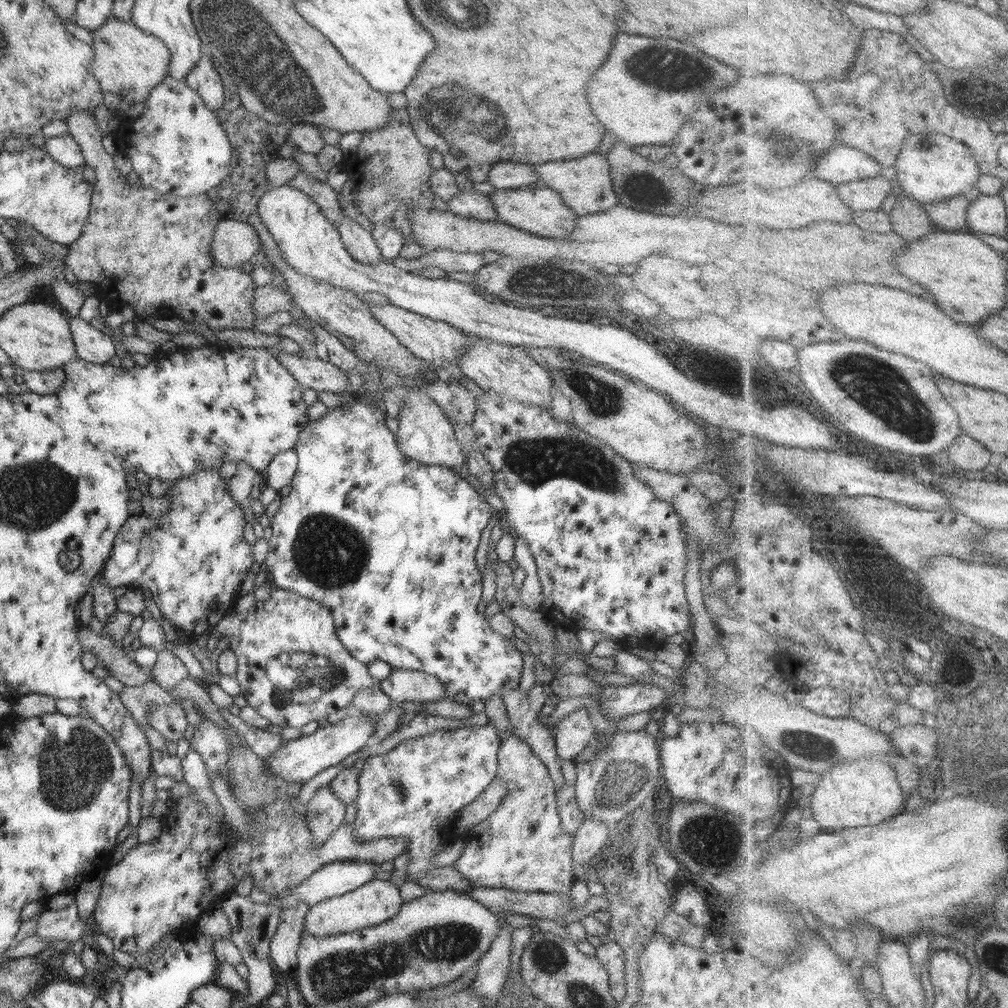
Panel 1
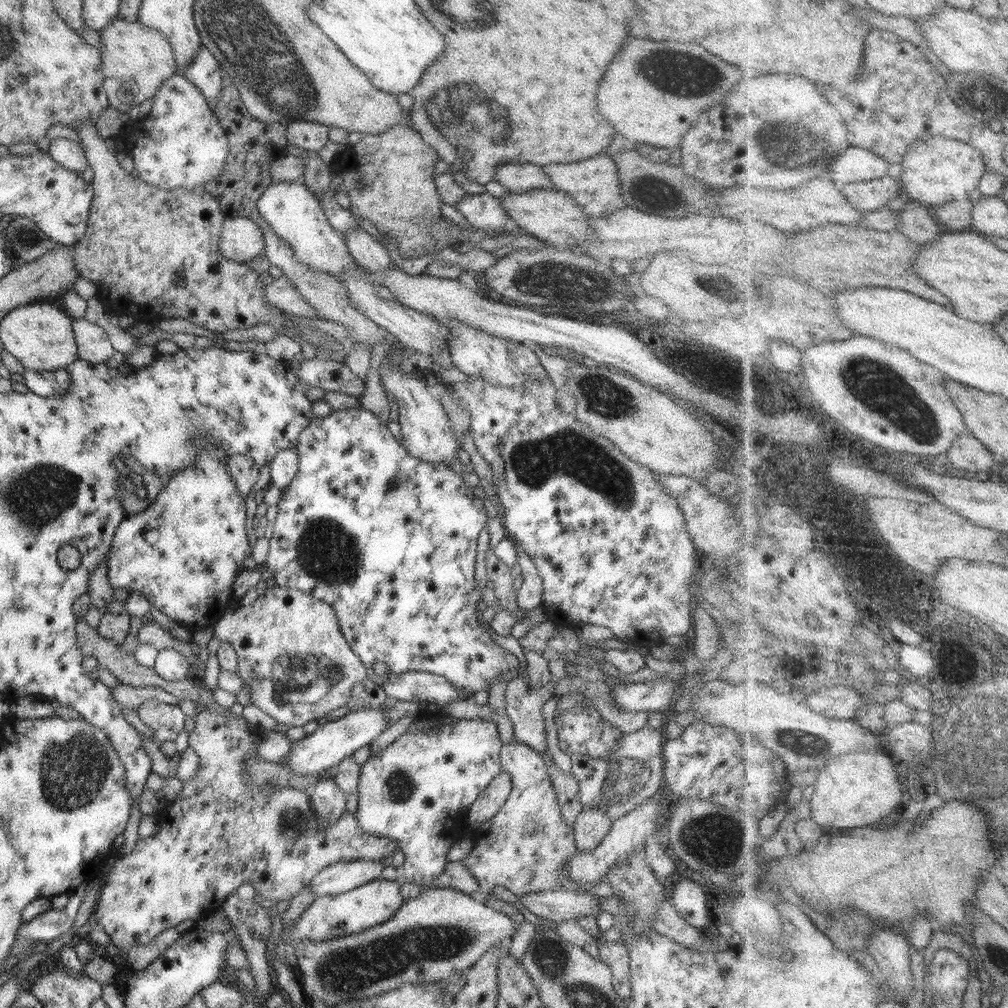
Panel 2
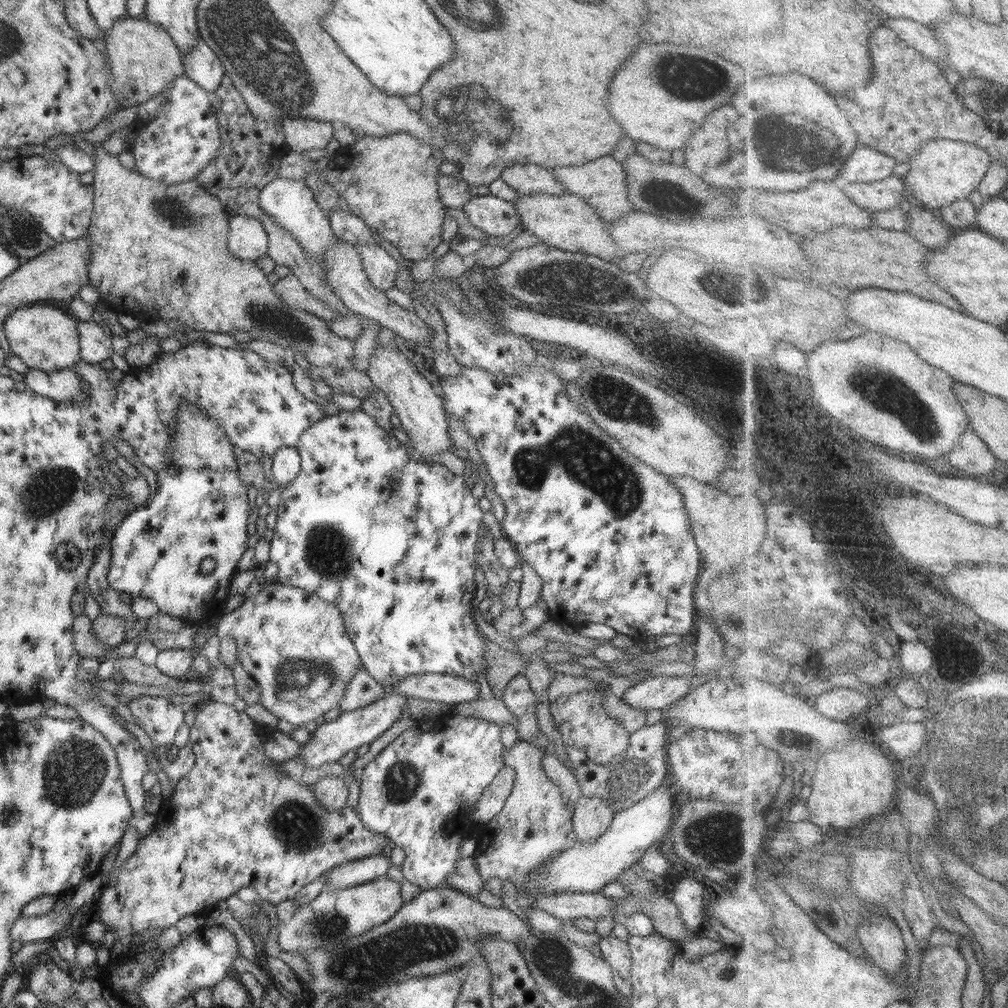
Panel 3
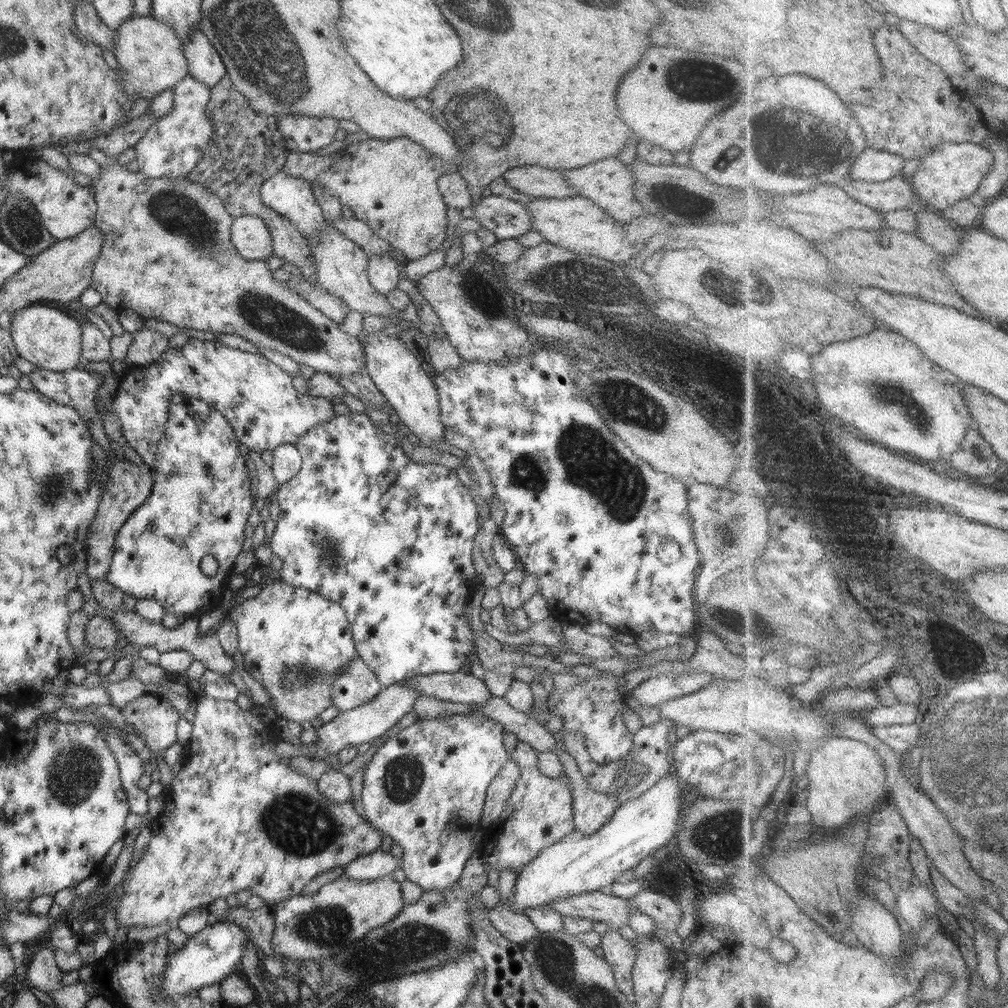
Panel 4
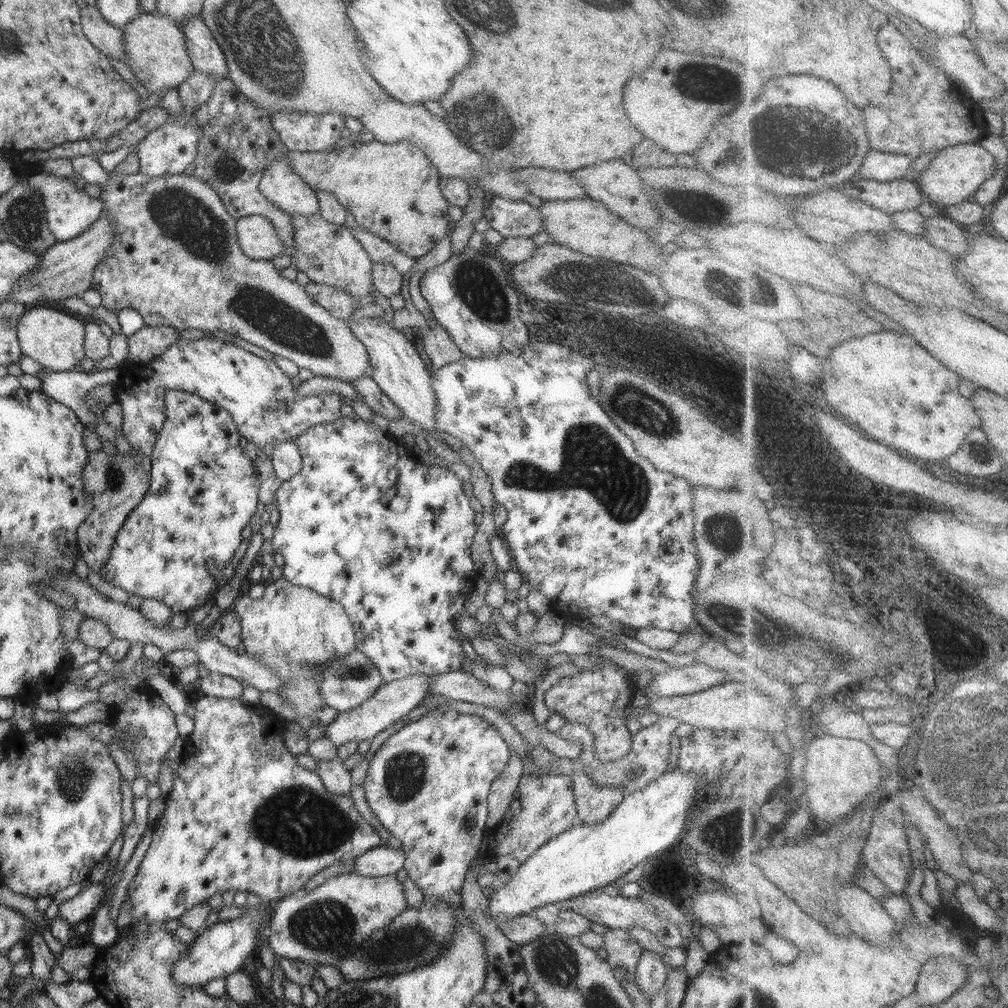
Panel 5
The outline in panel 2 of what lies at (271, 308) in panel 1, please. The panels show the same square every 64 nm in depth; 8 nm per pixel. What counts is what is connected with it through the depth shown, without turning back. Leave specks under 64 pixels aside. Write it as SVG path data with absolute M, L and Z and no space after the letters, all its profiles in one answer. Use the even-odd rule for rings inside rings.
M280 277L274 279L269 285L266 284L263 288L263 297L269 306L275 306L287 314L317 318L315 308L312 308L305 298L300 296L295 286L287 278Z

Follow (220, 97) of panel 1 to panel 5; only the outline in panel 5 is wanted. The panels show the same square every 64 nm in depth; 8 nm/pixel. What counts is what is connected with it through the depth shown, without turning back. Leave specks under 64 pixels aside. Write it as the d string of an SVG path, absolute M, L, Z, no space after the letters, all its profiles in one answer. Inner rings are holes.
M201 16L187 18L180 27L186 39L186 50L196 72L205 72L213 78L227 74L227 64L223 50L220 49L212 31L206 27Z

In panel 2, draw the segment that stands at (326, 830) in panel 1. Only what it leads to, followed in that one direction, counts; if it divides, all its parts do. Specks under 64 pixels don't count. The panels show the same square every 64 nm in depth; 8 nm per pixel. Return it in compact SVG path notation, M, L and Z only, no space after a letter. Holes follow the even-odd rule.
M324 777L309 790L311 809L319 826L338 820L346 811L347 795L340 790L333 777Z

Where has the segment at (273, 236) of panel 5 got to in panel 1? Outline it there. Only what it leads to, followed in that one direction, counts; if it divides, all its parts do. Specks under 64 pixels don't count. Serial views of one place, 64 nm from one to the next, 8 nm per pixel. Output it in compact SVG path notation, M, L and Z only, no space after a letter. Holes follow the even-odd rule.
M222 218L216 225L213 238L213 261L224 268L241 267L262 247L256 229L240 220Z

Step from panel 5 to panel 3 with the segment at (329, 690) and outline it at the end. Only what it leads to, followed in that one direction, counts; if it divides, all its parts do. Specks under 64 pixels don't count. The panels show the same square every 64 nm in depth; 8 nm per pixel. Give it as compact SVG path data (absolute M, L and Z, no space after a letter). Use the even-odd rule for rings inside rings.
M361 666L349 680L340 707L346 712L364 708L372 702L378 702L387 693L387 688L376 682Z

